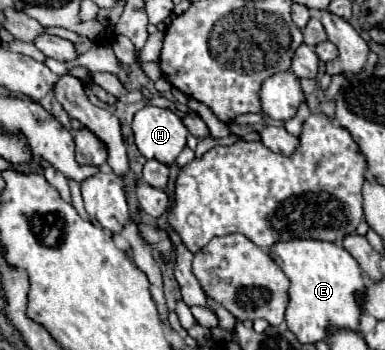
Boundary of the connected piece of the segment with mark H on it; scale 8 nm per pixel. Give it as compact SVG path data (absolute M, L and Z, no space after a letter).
M154 105L142 107L132 121L136 147L146 159L156 159L172 165L180 151L186 147L188 129L182 119L168 109Z

